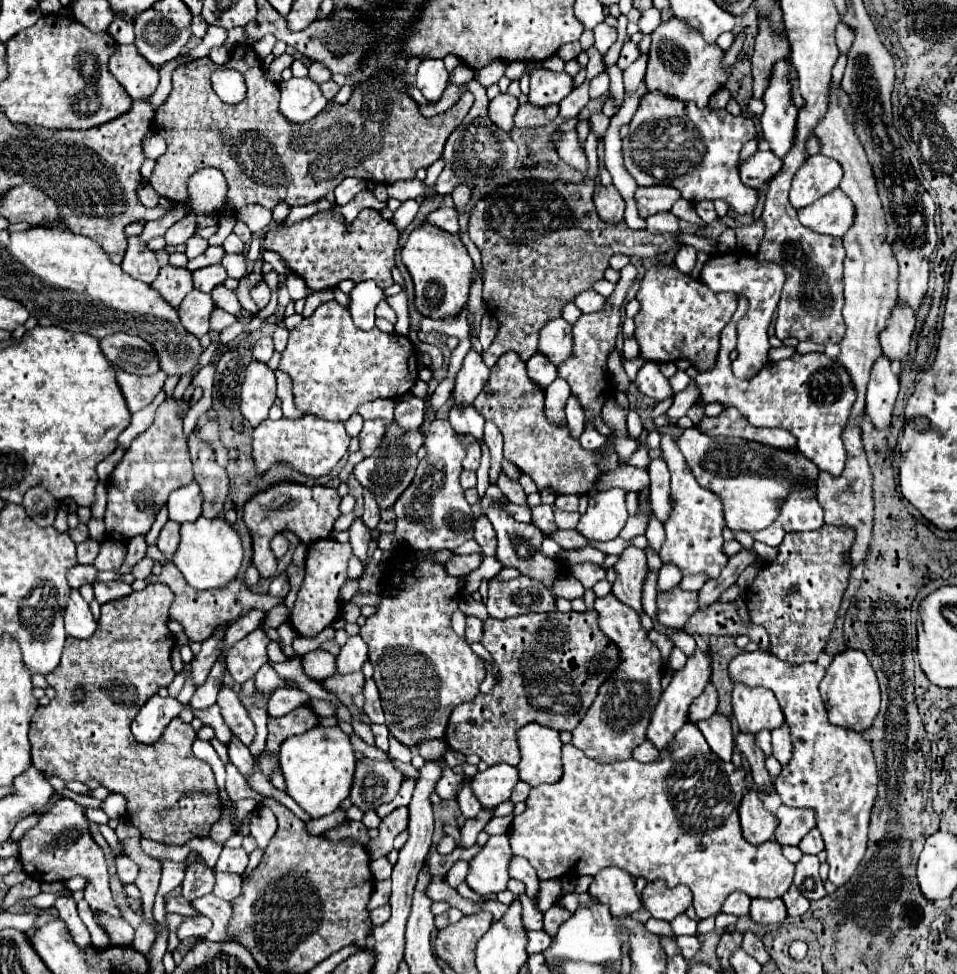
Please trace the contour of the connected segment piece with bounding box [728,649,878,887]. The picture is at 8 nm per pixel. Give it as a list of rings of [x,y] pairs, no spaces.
[[[762,649],[752,653],[742,651],[730,661],[728,675],[734,683],[766,687],[776,695],[792,731],[792,759],[776,777],[774,789],[784,805],[814,811],[816,825],[826,843],[830,865],[828,879],[836,887],[846,885],[864,857],[870,813],[876,799],[878,771],[870,743],[864,741],[860,733],[846,731],[828,721],[824,701],[818,693],[818,685],[824,677],[824,669],[818,663],[790,665]]]

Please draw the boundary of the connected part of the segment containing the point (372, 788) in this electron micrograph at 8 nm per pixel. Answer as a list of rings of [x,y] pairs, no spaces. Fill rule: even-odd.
[[[362,759],[356,763],[350,799],[362,811],[368,811],[368,803],[380,805],[392,801],[400,785],[402,785],[402,773],[396,771],[390,763]]]

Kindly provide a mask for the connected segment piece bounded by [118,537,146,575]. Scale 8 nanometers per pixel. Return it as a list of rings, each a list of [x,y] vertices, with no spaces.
[[[136,537],[136,539],[130,539],[126,545],[128,545],[128,555],[126,555],[124,565],[118,569],[118,575],[130,573],[132,565],[144,557],[144,553],[146,553],[146,537]]]

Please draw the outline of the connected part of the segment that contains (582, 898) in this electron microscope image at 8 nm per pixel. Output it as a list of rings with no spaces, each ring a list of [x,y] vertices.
[[[568,893],[568,895],[564,895],[558,903],[562,905],[562,907],[568,907],[568,911],[576,911],[580,905],[586,905],[586,903],[592,903],[594,899],[588,895],[588,893]]]

